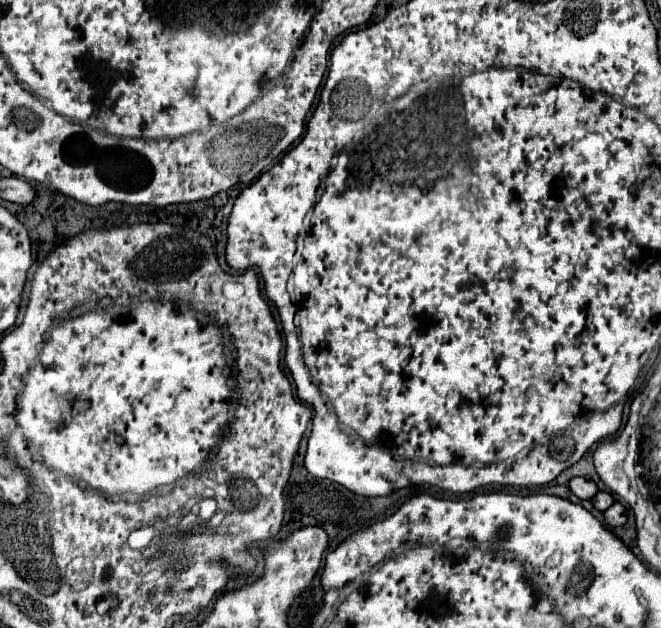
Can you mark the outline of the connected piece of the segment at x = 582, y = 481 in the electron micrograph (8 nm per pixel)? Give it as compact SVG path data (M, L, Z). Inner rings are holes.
M582 476L572 478L568 486L570 486L570 490L572 490L580 500L590 500L590 498L594 498L594 494L598 492L596 484L594 484L592 480L588 480L588 478L582 478Z

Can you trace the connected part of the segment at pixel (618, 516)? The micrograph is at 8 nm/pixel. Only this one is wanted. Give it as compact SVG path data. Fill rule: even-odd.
M614 502L606 512L604 512L606 524L608 526L622 526L626 522L626 510L620 502Z

